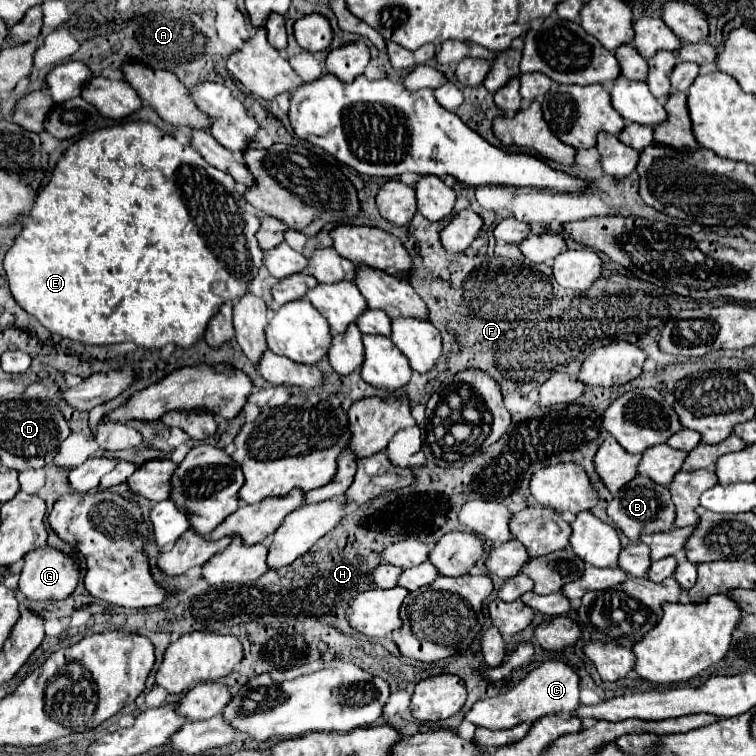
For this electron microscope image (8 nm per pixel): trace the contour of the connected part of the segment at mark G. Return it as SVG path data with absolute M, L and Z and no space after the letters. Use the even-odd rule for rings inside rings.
M40 547L24 557L18 589L32 601L60 601L76 589L76 583L78 565L74 559L52 547Z

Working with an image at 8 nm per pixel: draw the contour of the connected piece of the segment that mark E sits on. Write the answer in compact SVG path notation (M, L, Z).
M130 121L124 125L88 133L78 143L68 147L68 151L60 157L52 179L38 193L30 217L26 219L20 235L14 239L14 245L4 257L4 267L10 281L10 291L18 305L34 315L50 333L80 341L84 345L116 345L122 341L132 341L148 351L162 349L168 343L188 349L196 341L204 339L206 327L210 319L218 313L220 305L224 305L226 301L238 301L238 297L246 295L248 281L258 275L264 263L262 249L256 241L258 229L260 217L256 217L250 203L234 189L234 179L230 175L210 167L194 147L178 143L156 125Z

